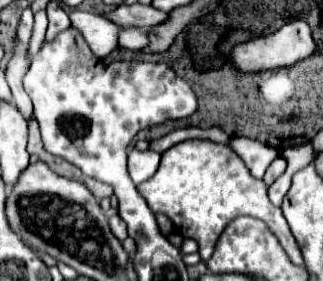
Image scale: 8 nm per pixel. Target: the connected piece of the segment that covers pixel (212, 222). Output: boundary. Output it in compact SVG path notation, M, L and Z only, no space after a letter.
M190 139L170 147L162 153L162 161L154 177L138 185L138 193L154 213L168 215L182 237L190 237L200 245L204 261L210 259L226 225L236 217L250 215L268 225L294 265L302 265L298 243L292 237L282 211L270 203L266 189L268 187L260 179L252 177L242 157L232 147L210 139Z

